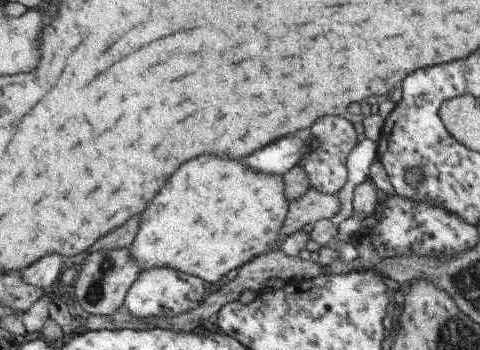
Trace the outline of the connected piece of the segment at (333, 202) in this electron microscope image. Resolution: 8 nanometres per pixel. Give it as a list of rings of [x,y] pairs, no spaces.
[[[310,187],[304,195],[289,202],[289,212],[282,224],[279,240],[286,240],[306,224],[319,220],[338,220],[340,206],[338,193],[318,192]]]

